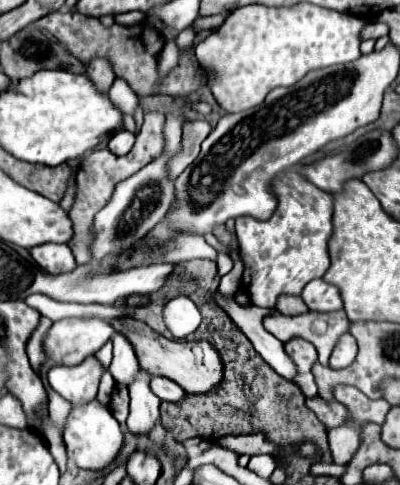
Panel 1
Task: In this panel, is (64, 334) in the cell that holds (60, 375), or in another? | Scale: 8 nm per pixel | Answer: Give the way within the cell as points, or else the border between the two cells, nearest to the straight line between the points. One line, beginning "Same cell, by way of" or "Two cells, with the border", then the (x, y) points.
Two cells, with the border (44, 376), (49, 372), (49, 369), (51, 367), (54, 367), (55, 365), (78, 365), (81, 364), (85, 359), (87, 359), (87, 357), (96, 356)

